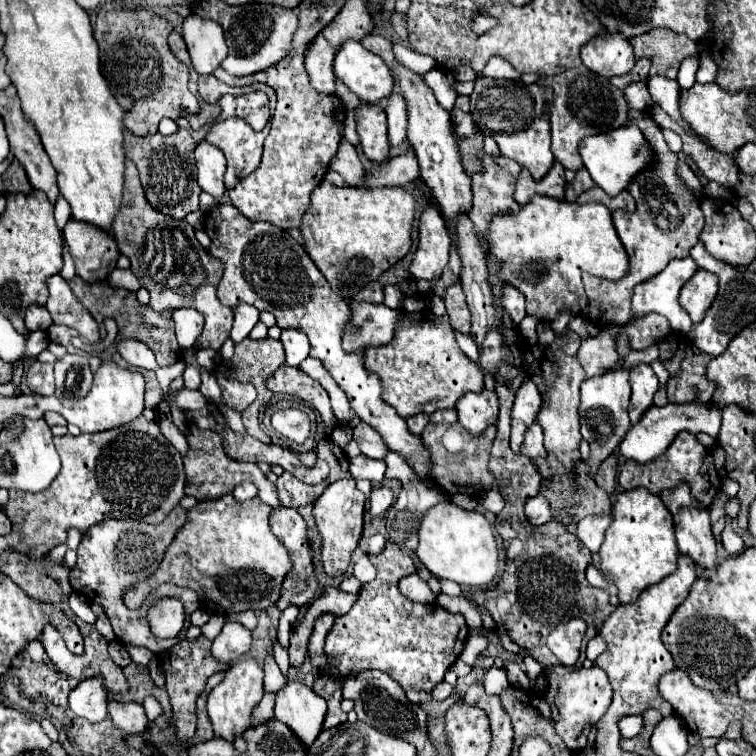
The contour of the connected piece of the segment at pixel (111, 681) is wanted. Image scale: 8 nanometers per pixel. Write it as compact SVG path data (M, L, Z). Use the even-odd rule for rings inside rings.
M73 618L73 620L77 622L77 626L79 626L79 630L81 630L81 634L83 634L83 638L85 638L85 652L83 652L83 656L71 654L71 652L63 646L61 640L51 640L51 644L55 642L55 646L45 648L47 656L51 658L51 662L57 666L57 670L61 670L63 674L67 674L67 676L71 676L71 678L77 678L79 682L83 682L83 680L87 680L87 678L101 676L103 682L105 682L107 692L113 692L113 694L127 694L127 692L129 692L129 682L127 682L125 674L121 672L121 668L119 668L119 666L113 662L113 658L109 656L109 652L107 652L109 642L95 630L95 626L85 624L85 622L79 620L79 618Z

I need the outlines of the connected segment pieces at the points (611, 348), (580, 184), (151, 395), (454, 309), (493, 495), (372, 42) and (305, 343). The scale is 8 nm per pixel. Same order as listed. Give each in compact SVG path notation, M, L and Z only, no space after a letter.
M601 330L595 338L583 340L577 358L579 358L587 378L605 374L619 360L617 350L615 350L615 340L605 330Z
M581 168L581 170L575 174L575 180L565 188L565 198L567 198L569 202L575 202L577 196L579 196L581 192L589 190L589 188L593 188L593 180L591 180L589 172L587 172L585 168Z
M143 370L143 376L145 376L145 406L155 408L161 402L161 390L155 380L155 372Z
M453 282L447 288L445 306L447 306L447 314L451 318L453 330L457 330L459 334L465 334L465 336L473 338L473 332L471 332L471 314L469 314L469 308L467 308L465 292L463 292L463 288L461 288L459 282Z
M487 492L487 494L482 497L481 504L483 504L485 510L489 510L489 512L493 512L493 514L499 514L501 508L505 506L505 500L503 500L503 496L501 496L499 492Z
M365 36L363 46L365 46L367 50L373 50L377 56L381 56L391 70L395 68L397 58L395 58L395 54L393 54L393 42L391 42L389 38L385 38L385 36Z
M283 330L281 342L285 346L287 366L299 366L307 356L309 356L309 340L301 330Z

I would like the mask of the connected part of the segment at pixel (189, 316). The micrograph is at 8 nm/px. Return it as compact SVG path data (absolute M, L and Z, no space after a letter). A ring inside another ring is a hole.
M179 308L173 312L173 320L175 320L175 334L177 334L179 346L183 350L193 348L197 336L203 330L201 312L197 312L195 308Z

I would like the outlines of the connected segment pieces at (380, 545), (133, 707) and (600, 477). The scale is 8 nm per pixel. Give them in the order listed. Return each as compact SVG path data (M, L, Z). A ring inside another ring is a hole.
M373 534L369 540L367 540L367 554L379 554L385 550L385 544L387 540L383 537L383 534Z
M109 702L109 714L111 722L123 730L125 734L137 734L143 732L147 726L147 716L141 704L133 704L133 702Z
M609 456L609 458L601 464L599 474L595 476L597 486L603 488L609 496L613 496L613 494L615 494L615 488L617 488L617 466L619 466L617 458L615 458L615 456Z

